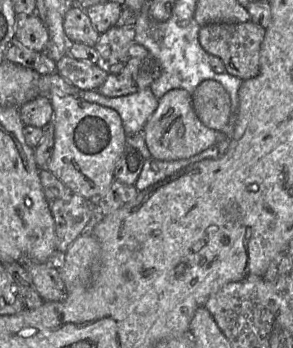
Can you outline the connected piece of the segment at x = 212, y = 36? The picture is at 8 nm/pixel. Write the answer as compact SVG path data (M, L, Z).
M252 21L244 23L212 22L203 25L199 31L199 43L209 54L219 57L227 73L242 80L255 77L259 73L260 48L265 37L265 29Z

